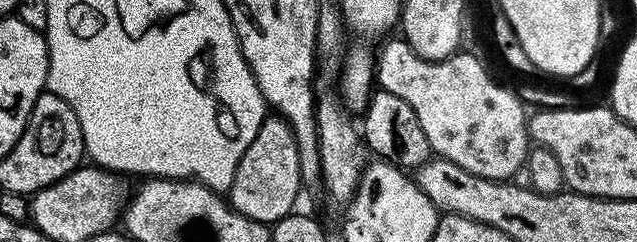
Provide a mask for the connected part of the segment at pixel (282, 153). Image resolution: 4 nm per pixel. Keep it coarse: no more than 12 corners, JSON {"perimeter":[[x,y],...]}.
{"perimeter":[[266,117],[227,201],[252,222],[294,213],[303,190],[289,123]]}

